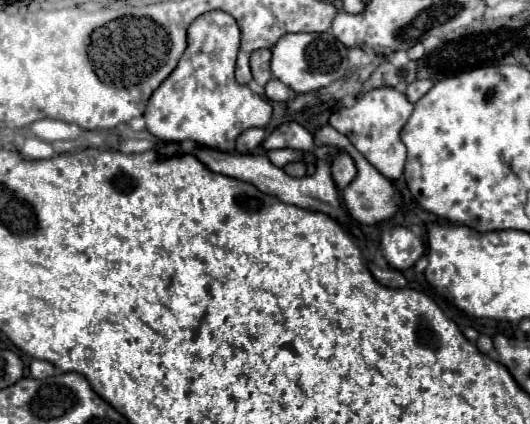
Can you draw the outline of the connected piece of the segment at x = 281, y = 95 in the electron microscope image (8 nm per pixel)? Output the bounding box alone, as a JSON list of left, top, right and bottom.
[266,79,290,101]

